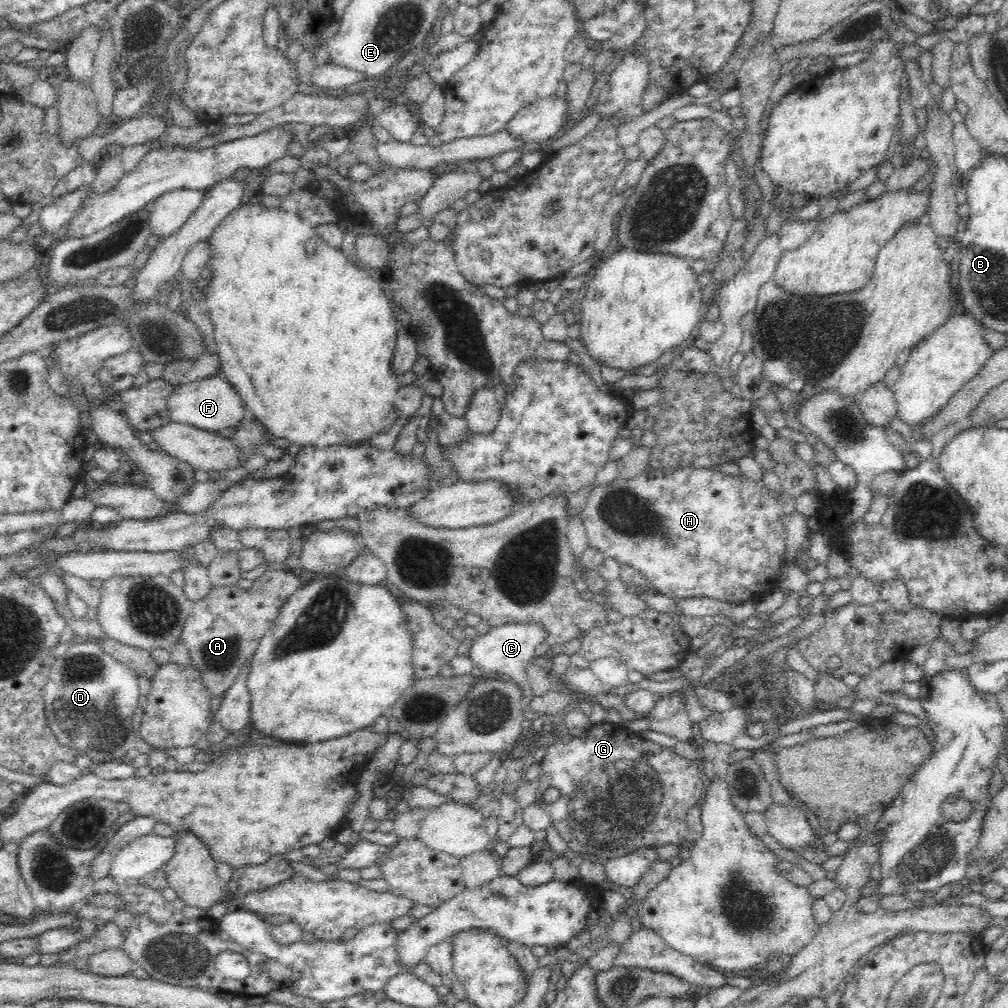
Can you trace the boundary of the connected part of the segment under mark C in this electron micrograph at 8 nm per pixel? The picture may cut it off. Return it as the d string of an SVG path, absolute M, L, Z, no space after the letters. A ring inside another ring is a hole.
M510 623L492 627L488 634L478 635L474 638L468 651L468 657L472 661L472 666L476 666L481 671L490 676L506 674L510 681L516 683L520 688L526 688L529 678L526 674L526 665L534 655L534 648L540 643L544 643L547 638L546 630L543 630L540 623Z

